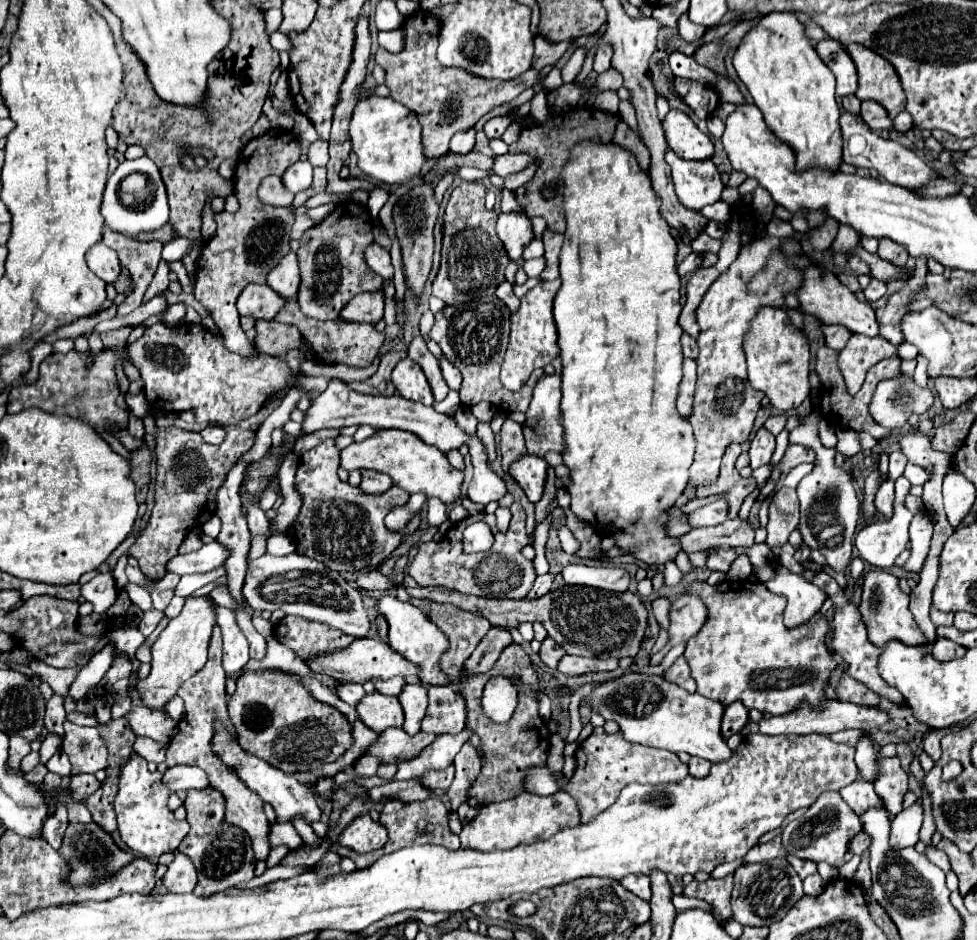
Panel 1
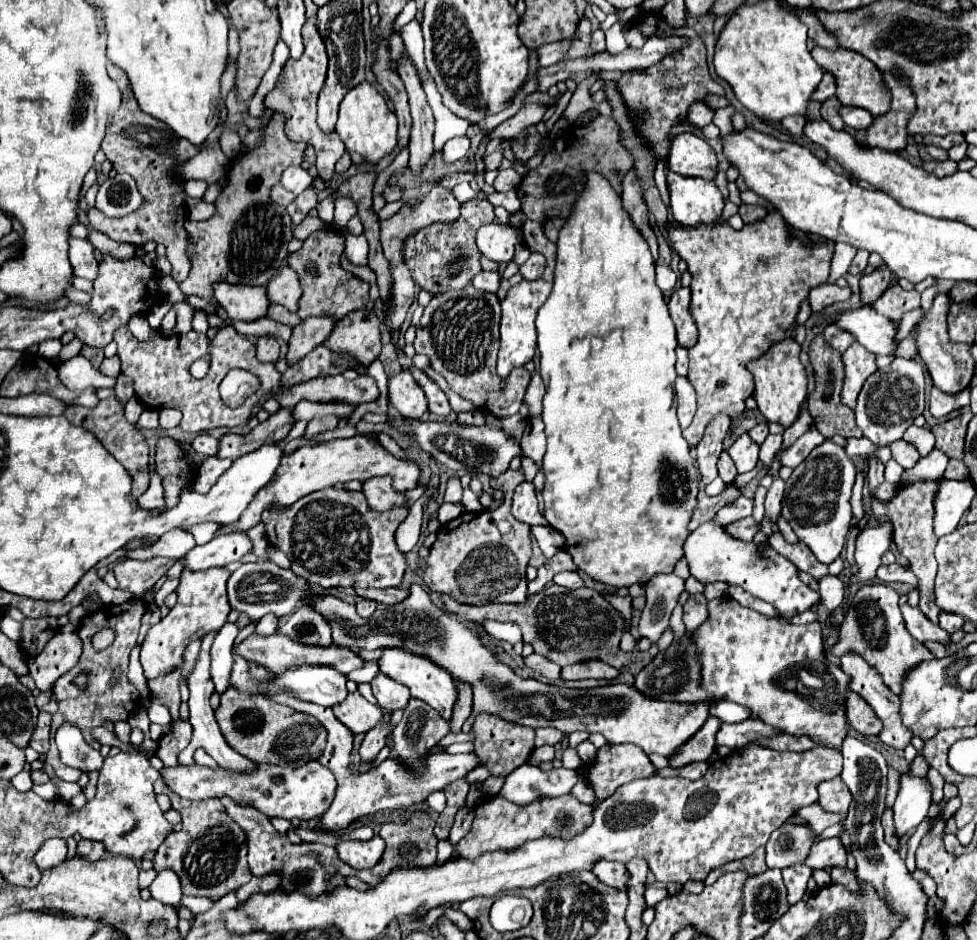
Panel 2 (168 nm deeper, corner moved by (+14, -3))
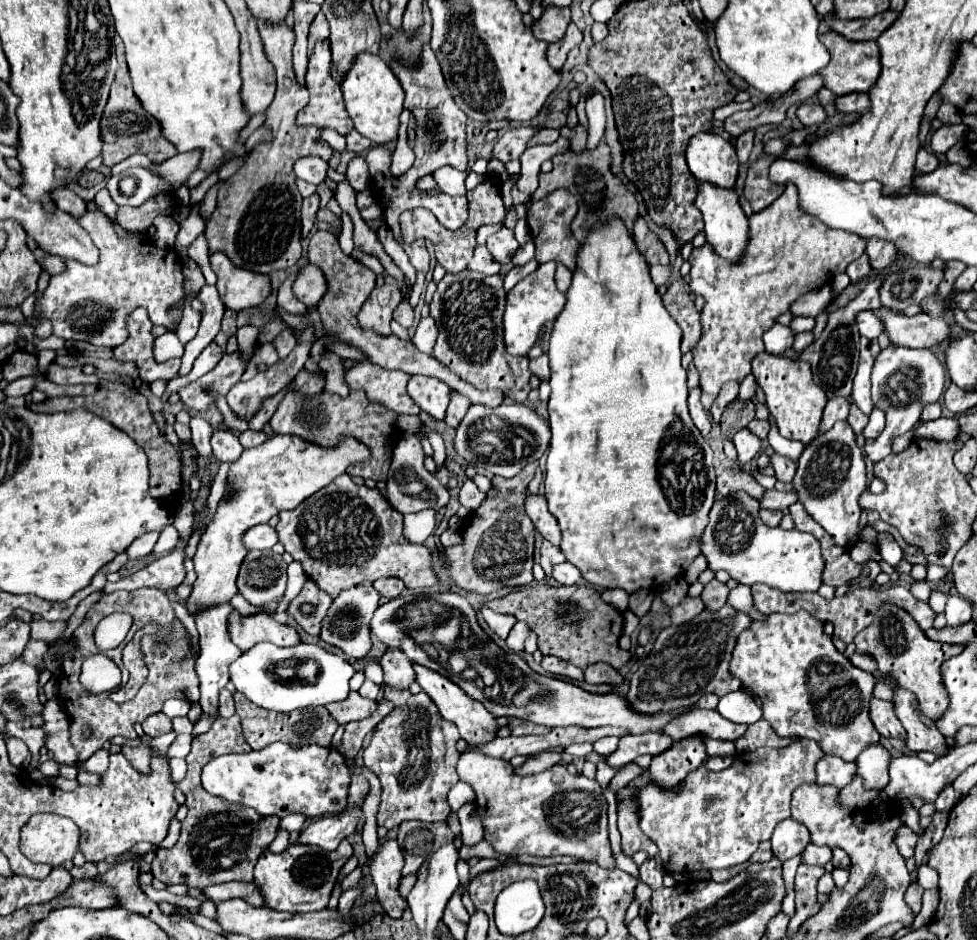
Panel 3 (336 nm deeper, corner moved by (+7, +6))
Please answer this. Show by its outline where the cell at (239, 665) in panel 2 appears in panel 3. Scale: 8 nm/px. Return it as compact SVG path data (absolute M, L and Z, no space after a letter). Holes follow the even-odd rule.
M257 643L249 651L245 651L235 663L231 663L231 683L237 687L237 691L241 691L255 705L267 711L277 711L277 713L289 713L303 707L343 701L349 695L349 679L353 677L353 673L355 673L353 665L345 661L343 657L329 653L327 649L319 645L307 645L307 643L299 643L295 647L277 647L273 643ZM277 661L291 661L297 667L307 661L315 661L319 671L313 683L307 679L301 679L299 675L295 675L295 679L289 679L289 681L277 681L275 677ZM269 665L273 673L269 673Z

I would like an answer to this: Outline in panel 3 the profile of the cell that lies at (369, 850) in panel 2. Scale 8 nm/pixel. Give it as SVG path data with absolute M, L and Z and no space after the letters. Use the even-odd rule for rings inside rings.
M387 839L379 853L369 859L369 871L377 887L377 899L383 905L385 915L399 919L407 909L407 899L399 893L399 883L403 879L401 869L405 865L403 851L397 841Z

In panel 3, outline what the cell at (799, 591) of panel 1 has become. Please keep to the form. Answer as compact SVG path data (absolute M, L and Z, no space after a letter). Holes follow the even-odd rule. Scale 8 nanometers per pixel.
M743 491L731 493L729 497L719 499L713 505L713 509L709 513L709 525L703 533L701 553L707 557L709 569L713 569L713 571L725 569L737 583L745 583L745 585L765 583L769 587L777 587L779 591L817 591L823 583L821 575L825 569L825 559L821 555L819 541L813 539L811 533L783 531L783 529L767 527L759 517L759 501Z

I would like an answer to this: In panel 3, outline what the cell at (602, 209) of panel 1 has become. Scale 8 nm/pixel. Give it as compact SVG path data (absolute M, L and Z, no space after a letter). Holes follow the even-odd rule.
M613 223L613 227L601 227L597 231L589 231L585 243L581 245L577 257L577 271L573 271L573 283L567 291L567 305L557 317L551 341L549 341L549 367L551 367L551 397L549 397L549 423L551 423L551 449L545 465L545 499L549 503L549 511L559 521L563 541L561 551L565 559L573 563L583 579L597 589L625 589L629 595L639 589L659 591L665 583L681 577L693 559L701 553L699 539L707 527L709 509L715 503L715 467L713 467L713 449L705 443L703 435L693 425L687 411L687 371L681 367L681 327L675 319L671 319L661 303L661 295L657 293L655 283L649 277L649 265L641 261L641 255L629 239L629 233L621 223Z

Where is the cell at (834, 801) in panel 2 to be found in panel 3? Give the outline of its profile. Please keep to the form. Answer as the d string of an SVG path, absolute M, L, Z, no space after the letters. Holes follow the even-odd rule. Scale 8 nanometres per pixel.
M825 755L823 759L819 759L815 773L817 773L819 785L835 785L835 787L843 789L845 785L851 783L851 779L855 775L855 765L847 763L843 759L837 759L833 755Z

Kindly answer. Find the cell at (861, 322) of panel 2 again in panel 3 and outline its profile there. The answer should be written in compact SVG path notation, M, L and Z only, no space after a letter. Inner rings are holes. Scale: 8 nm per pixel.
M887 307L873 313L883 319L885 333L893 343L901 343L911 349L931 349L951 337L951 327L945 319L935 319L921 313L905 317Z

